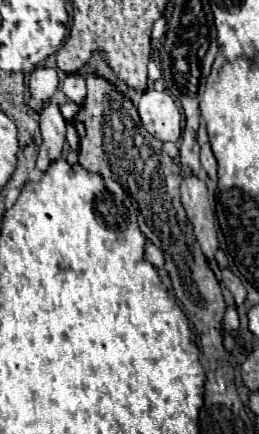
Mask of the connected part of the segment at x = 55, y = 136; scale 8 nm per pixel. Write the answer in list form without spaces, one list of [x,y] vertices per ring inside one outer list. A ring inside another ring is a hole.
[[[47,102],[39,112],[39,124],[41,124],[43,144],[39,148],[37,168],[45,172],[45,168],[61,156],[61,148],[65,144],[65,118],[61,116],[59,104]]]

